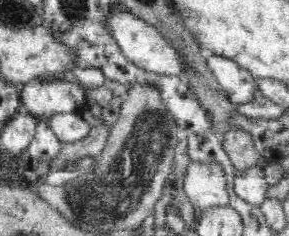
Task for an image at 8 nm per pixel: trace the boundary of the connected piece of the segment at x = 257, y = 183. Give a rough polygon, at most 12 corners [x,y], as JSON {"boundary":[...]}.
{"boundary":[[255,165],[234,180],[234,192],[252,207],[267,197],[269,183]]}

